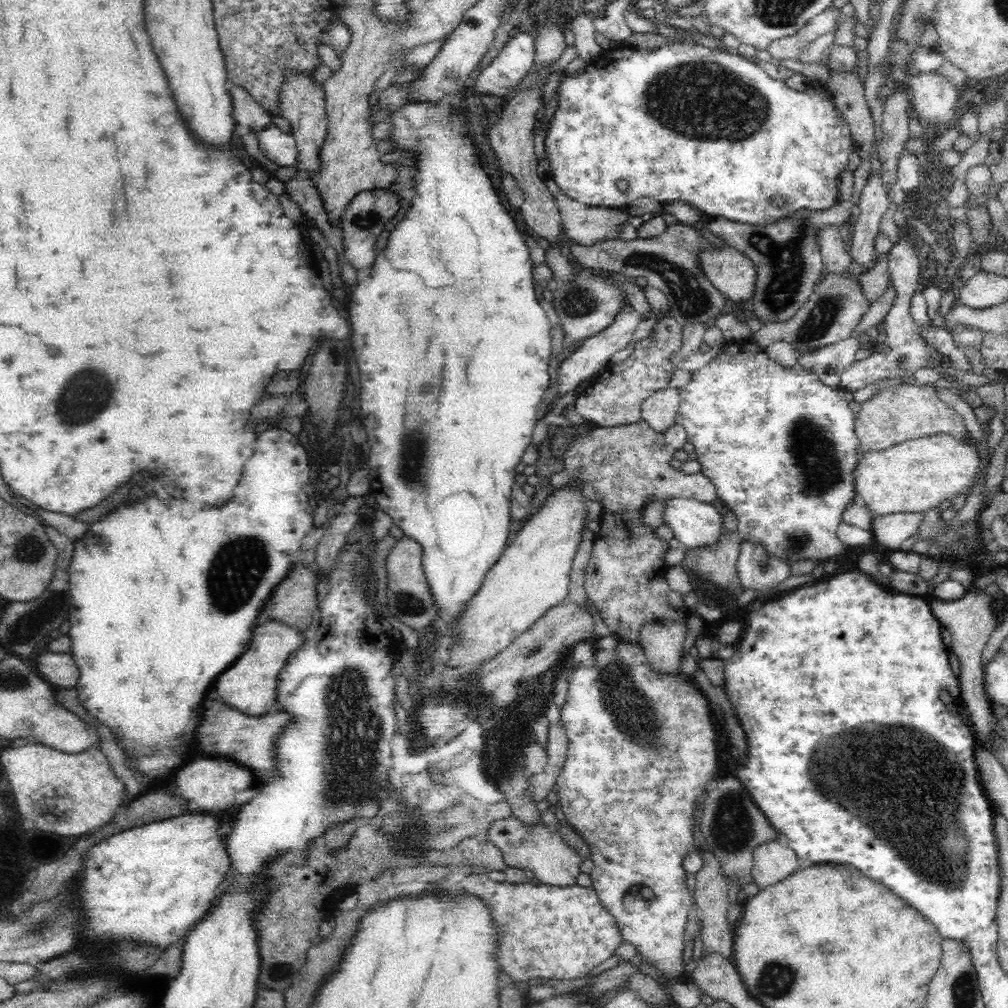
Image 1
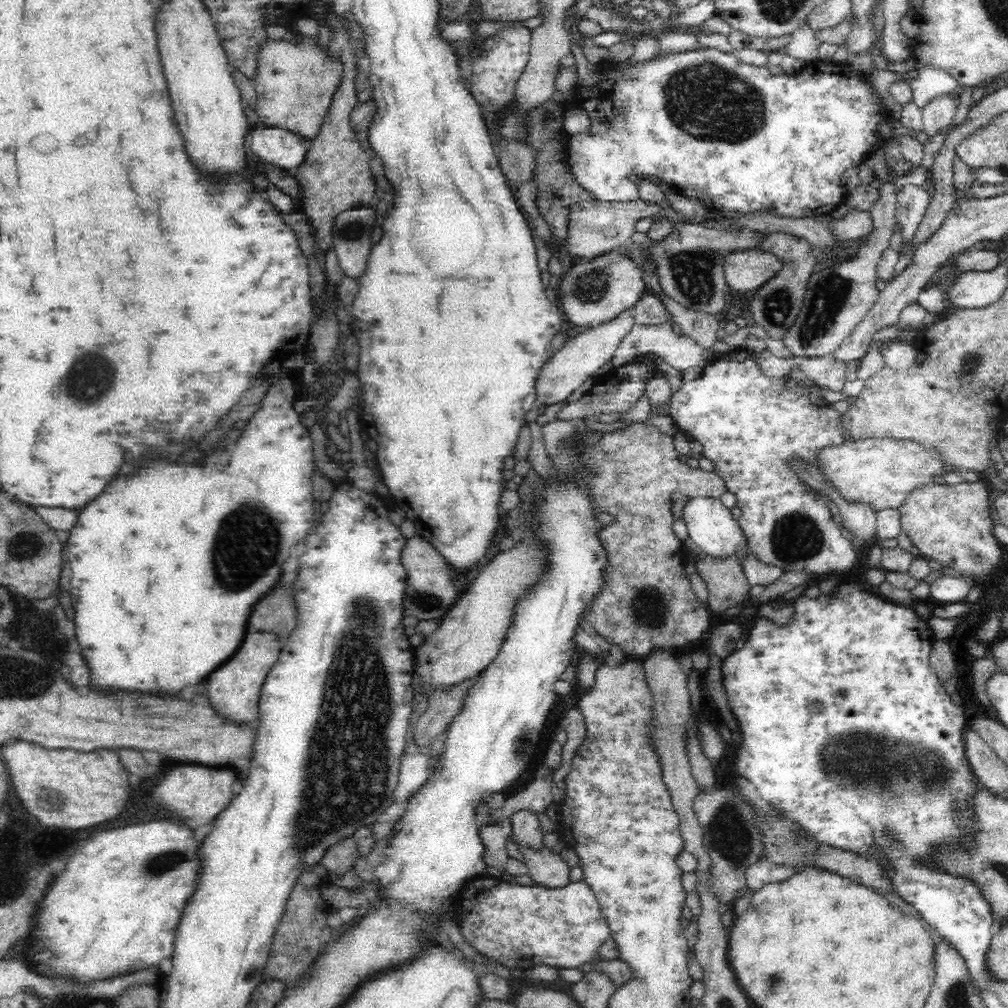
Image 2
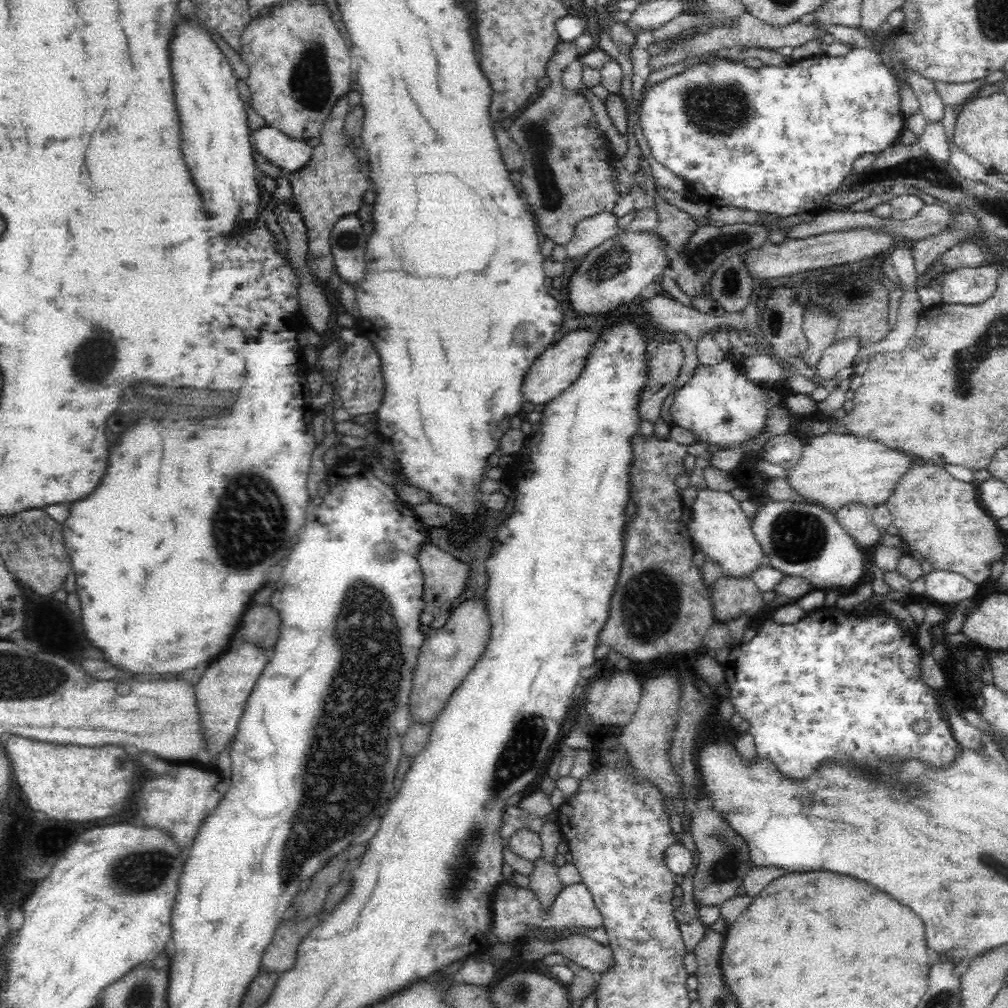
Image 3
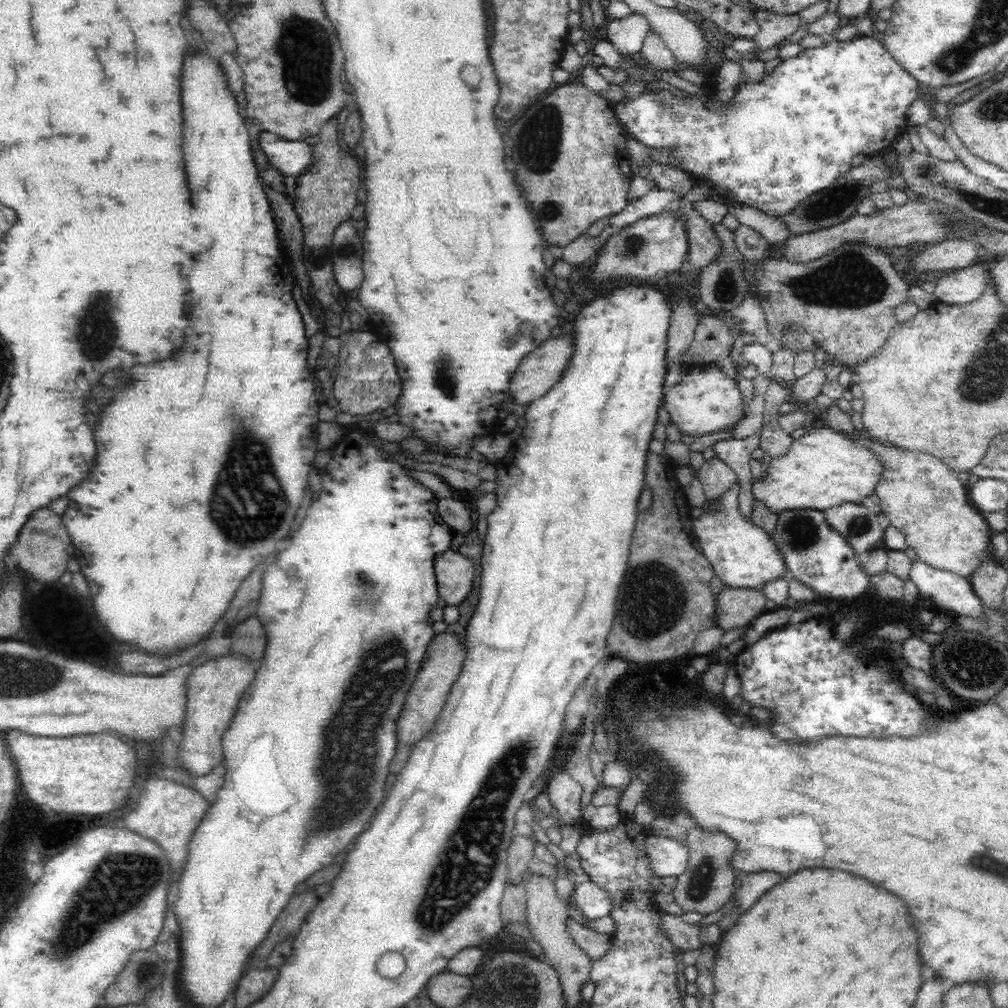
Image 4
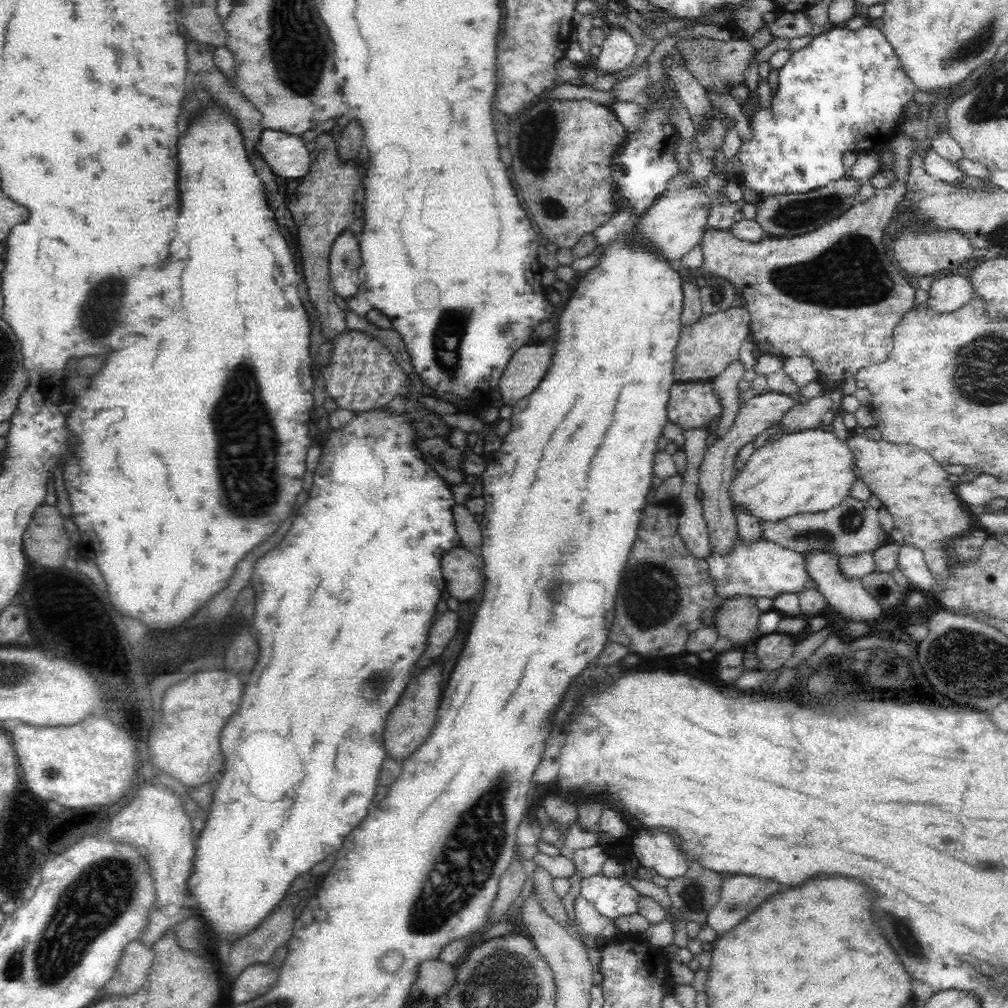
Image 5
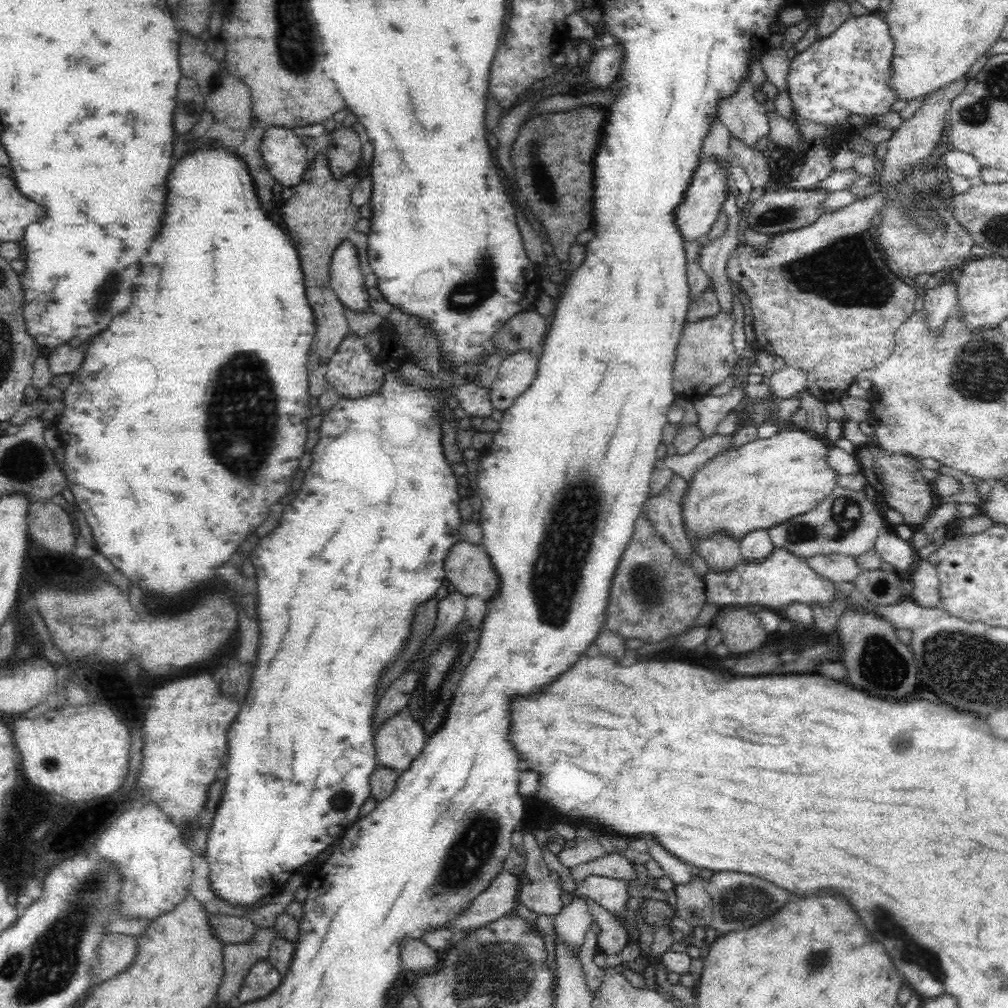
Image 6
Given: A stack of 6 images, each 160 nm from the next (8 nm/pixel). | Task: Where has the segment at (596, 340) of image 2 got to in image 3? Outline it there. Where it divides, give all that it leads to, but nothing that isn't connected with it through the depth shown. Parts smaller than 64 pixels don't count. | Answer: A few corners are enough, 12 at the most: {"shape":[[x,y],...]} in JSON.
{"shape":[[570,329],[529,366],[521,386],[536,405],[581,375],[596,332]]}

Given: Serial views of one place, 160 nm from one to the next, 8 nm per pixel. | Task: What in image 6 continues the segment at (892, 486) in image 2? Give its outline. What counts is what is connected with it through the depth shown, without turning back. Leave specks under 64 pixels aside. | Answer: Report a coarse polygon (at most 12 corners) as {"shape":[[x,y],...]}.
{"shape":[[786,428],[689,482],[685,529],[740,539],[822,506],[832,442]]}

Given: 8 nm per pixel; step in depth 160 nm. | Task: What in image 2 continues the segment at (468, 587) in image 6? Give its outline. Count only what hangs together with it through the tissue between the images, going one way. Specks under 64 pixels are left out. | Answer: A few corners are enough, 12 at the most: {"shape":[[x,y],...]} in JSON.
{"shape":[[407,539],[406,616],[438,620],[457,600],[451,569],[428,541]]}

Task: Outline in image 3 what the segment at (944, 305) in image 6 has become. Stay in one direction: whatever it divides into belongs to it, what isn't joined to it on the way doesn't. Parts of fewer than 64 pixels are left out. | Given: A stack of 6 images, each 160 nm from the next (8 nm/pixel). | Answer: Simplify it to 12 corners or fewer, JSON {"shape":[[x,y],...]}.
{"shape":[[953,269],[942,303],[977,305],[997,288],[998,270]]}

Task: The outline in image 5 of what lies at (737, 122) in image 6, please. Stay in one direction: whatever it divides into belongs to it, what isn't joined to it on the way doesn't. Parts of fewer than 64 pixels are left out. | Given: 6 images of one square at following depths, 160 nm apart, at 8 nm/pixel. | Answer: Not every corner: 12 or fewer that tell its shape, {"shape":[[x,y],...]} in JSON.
{"shape":[[678,38],[685,66],[707,90],[744,82],[758,50],[745,39]]}

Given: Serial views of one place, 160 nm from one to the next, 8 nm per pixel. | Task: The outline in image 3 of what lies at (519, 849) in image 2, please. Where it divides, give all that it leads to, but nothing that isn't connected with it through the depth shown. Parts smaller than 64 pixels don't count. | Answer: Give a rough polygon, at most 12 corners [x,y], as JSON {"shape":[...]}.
{"shape":[[541,856],[532,861],[527,886],[542,909],[551,908],[563,884],[559,867]]}

